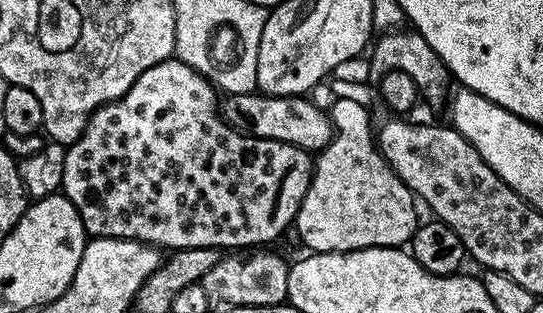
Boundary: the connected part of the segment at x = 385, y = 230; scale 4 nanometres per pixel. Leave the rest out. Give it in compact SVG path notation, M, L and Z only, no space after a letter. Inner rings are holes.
M334 97L332 103L334 106L329 107L328 114L333 125L333 137L317 154L310 186L304 195L304 203L300 203L293 228L298 229L298 237L310 253L351 253L372 247L393 249L405 246L420 224L419 206L414 194L382 158L372 125L370 129L371 110L352 99Z

